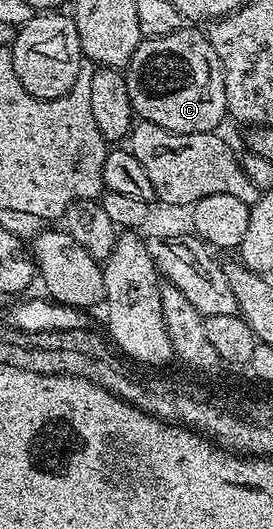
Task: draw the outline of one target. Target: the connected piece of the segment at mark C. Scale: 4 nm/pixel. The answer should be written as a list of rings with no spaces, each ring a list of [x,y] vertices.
[[[182,26],[180,31],[172,31],[166,35],[142,38],[123,68],[127,97],[131,97],[134,116],[140,117],[146,123],[159,125],[165,131],[180,135],[216,132],[217,126],[227,119],[223,69],[219,65],[219,57],[215,57],[215,49],[211,49],[206,32],[192,31],[189,27],[192,26]]]

